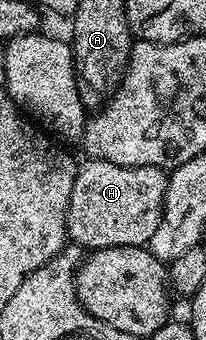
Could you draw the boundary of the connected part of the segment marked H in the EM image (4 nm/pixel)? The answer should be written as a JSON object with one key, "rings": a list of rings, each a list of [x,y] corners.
{"rings":[[[86,158],[84,162],[71,187],[66,236],[82,249],[145,247],[159,228],[168,174],[159,167],[120,167],[106,159]]]}

